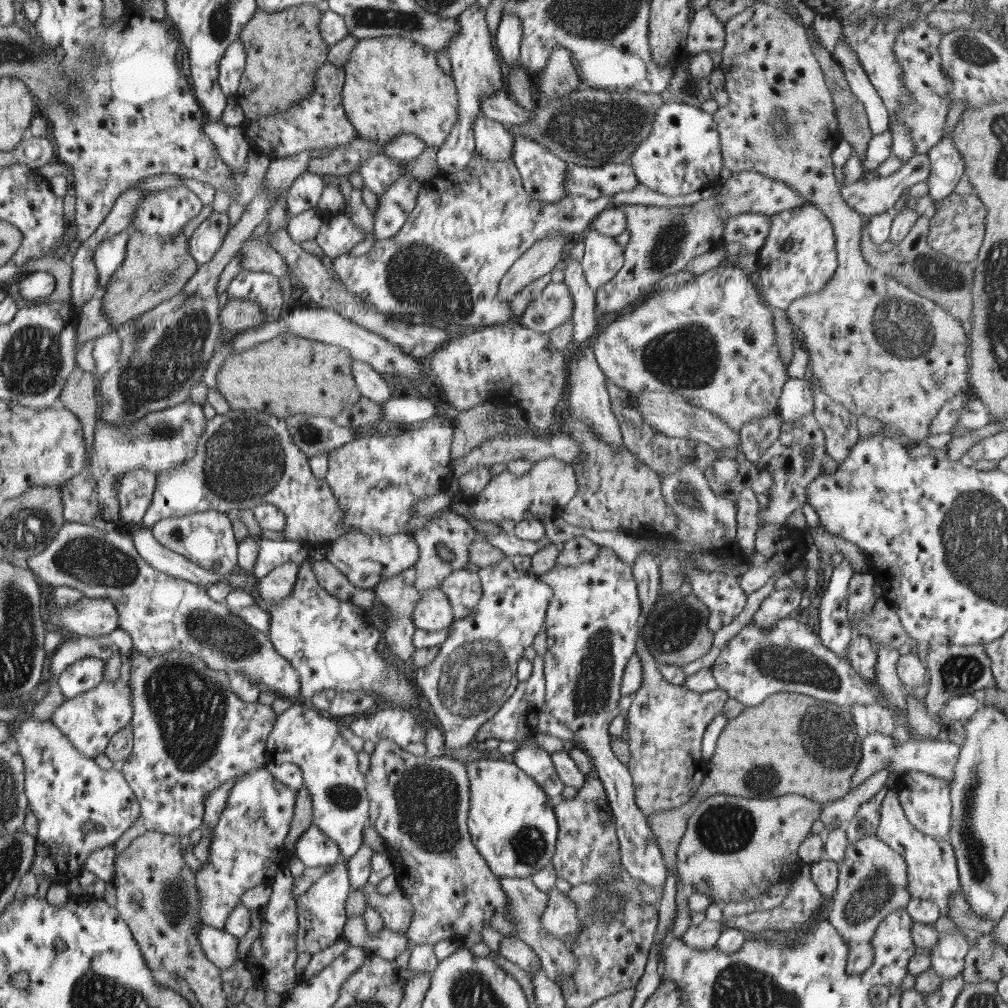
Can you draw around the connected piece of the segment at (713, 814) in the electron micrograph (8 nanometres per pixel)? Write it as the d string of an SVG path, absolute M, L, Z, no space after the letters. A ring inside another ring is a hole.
M796 793L769 800L744 799L724 794L710 796L707 800L704 800L704 802L701 802L697 807L697 810L691 815L691 818L688 819L687 829L678 845L677 872L679 876L682 876L682 882L684 882L684 884L690 884L690 886L694 887L694 893L707 894L708 896L711 896L713 902L716 903L740 902L742 900L757 898L765 893L769 887L780 882L784 866L790 866L790 854L792 854L793 849L796 850L798 844L810 834L810 829L814 826L814 822L819 820L820 812L826 806L827 804L818 804L818 802L810 800L810 797L800 796Z

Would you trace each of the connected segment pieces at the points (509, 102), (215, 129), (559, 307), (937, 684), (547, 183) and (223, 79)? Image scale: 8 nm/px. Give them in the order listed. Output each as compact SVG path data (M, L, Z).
M503 90L481 98L481 109L487 118L497 120L505 126L525 124L535 118L533 110L520 106L509 92Z
M222 121L208 122L203 126L203 132L215 144L216 152L229 167L236 170L238 180L245 175L247 155L252 148L245 131L244 126L224 125Z
M551 282L528 306L520 318L520 326L549 333L571 320L575 308L574 297L564 282Z
M955 644L930 645L923 654L927 667L930 688L925 698L928 714L937 718L937 712L948 699L965 694L974 694L976 690L984 689L993 680L991 660L986 654L985 645L962 646Z
M513 135L513 138L513 161L523 176L527 191L545 203L562 200L566 196L568 164L542 142L534 142L528 136Z
M234 42L219 62L218 83L228 97L238 90L240 79L245 71L246 49L241 42Z

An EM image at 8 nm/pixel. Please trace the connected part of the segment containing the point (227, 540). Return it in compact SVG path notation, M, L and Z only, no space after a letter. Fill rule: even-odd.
M218 511L190 513L178 518L159 520L150 529L155 540L166 548L187 557L194 564L217 574L230 574L236 570L236 538L228 514Z

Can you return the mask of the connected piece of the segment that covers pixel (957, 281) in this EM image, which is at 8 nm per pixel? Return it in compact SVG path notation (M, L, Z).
M921 215L901 242L884 254L879 251L878 245L872 242L865 221L861 226L860 252L862 252L864 261L874 271L883 271L885 275L895 279L911 292L932 300L947 314L954 316L958 322L970 324L973 309L972 284L974 284L975 261L960 264L949 257L944 258L942 255L934 254L927 242L930 221L931 218L927 215Z

